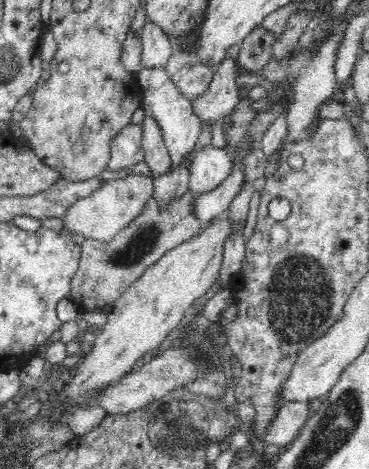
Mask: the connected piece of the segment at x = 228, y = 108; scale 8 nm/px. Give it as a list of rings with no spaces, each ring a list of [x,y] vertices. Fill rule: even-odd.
[[[228,51],[219,64],[215,65],[213,78],[209,86],[196,99],[192,100],[195,113],[201,118],[202,125],[213,125],[215,121],[232,115],[235,108],[241,103],[236,77],[239,74],[238,57],[235,51]]]

